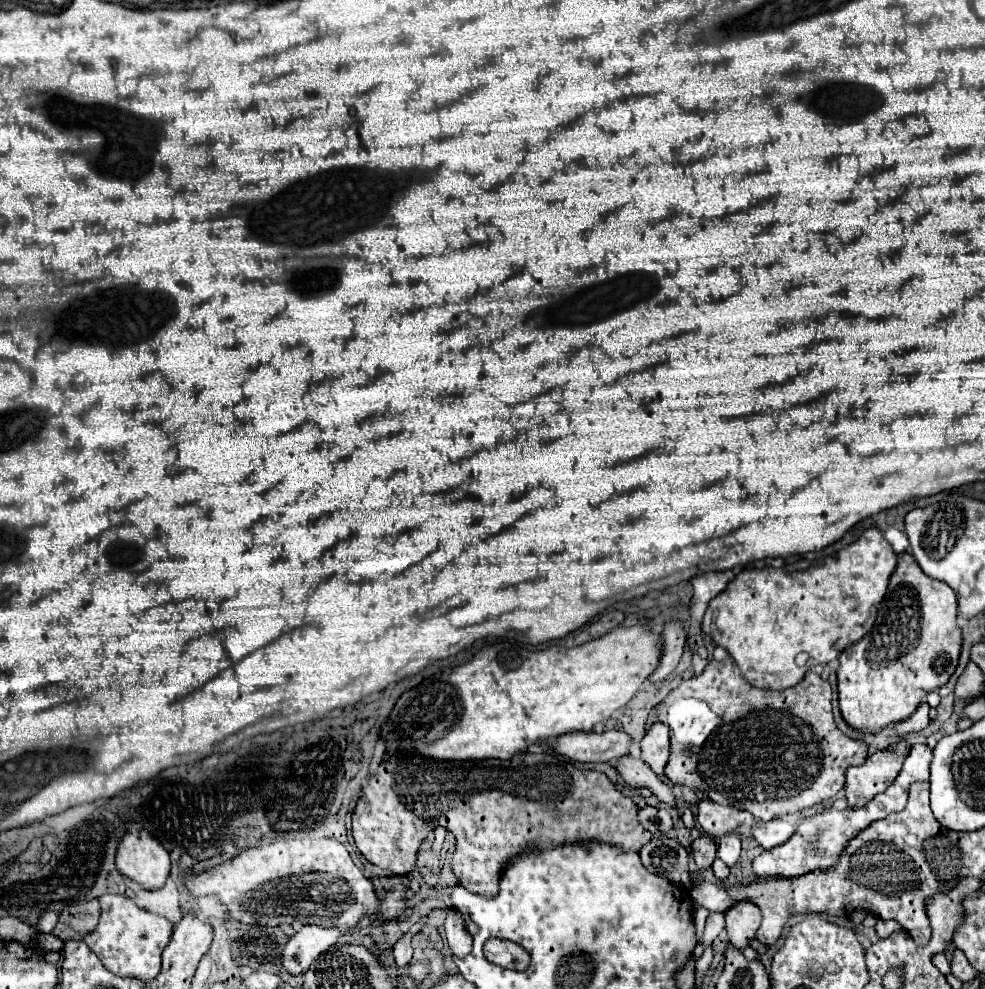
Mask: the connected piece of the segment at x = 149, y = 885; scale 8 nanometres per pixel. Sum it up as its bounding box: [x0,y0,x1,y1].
[117,824,171,890]

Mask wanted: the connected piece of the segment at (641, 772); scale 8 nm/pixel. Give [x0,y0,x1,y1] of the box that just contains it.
[615,756,675,806]

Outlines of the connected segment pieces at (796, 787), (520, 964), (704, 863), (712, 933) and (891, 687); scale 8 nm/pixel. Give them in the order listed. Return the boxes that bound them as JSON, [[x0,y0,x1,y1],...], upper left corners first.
[[659,658,867,820],[485,938,531,970],[691,836,717,872],[693,914,725,958],[839,552,961,732]]

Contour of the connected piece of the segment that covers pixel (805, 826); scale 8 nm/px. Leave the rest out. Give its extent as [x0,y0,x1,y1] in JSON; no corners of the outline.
[753,744,931,878]

